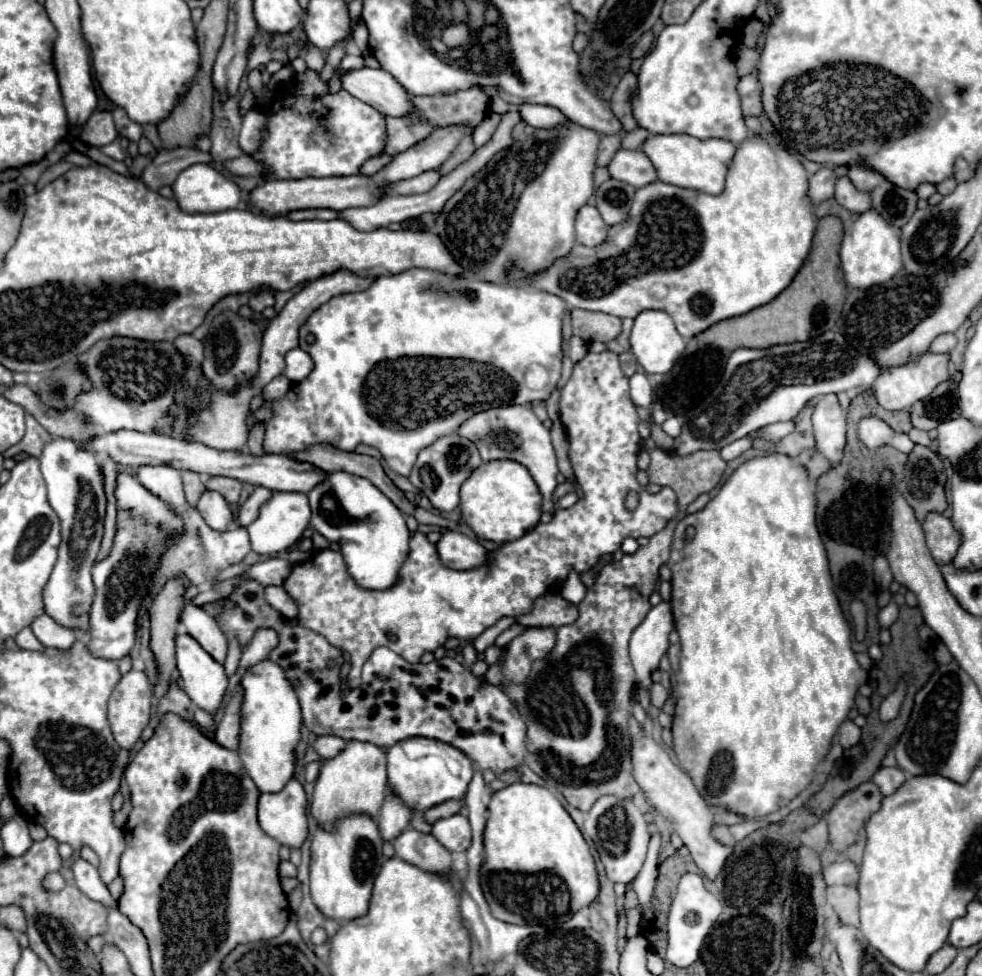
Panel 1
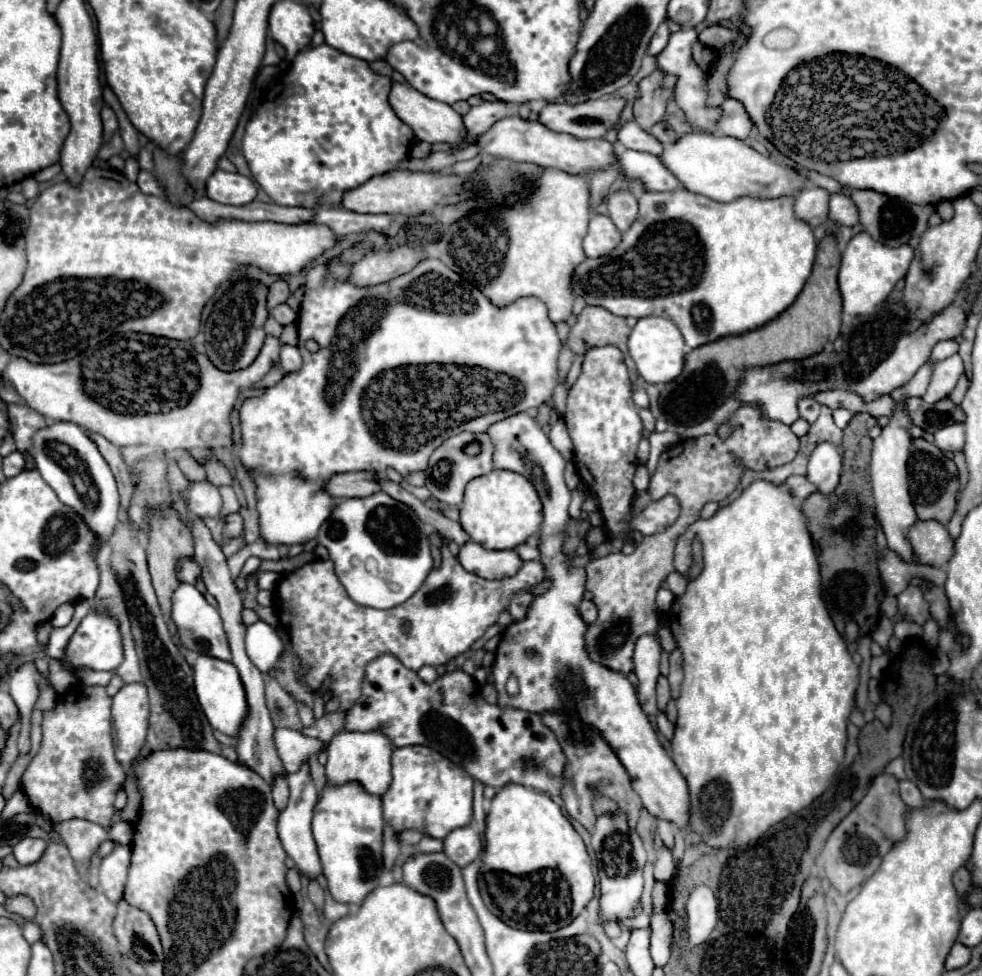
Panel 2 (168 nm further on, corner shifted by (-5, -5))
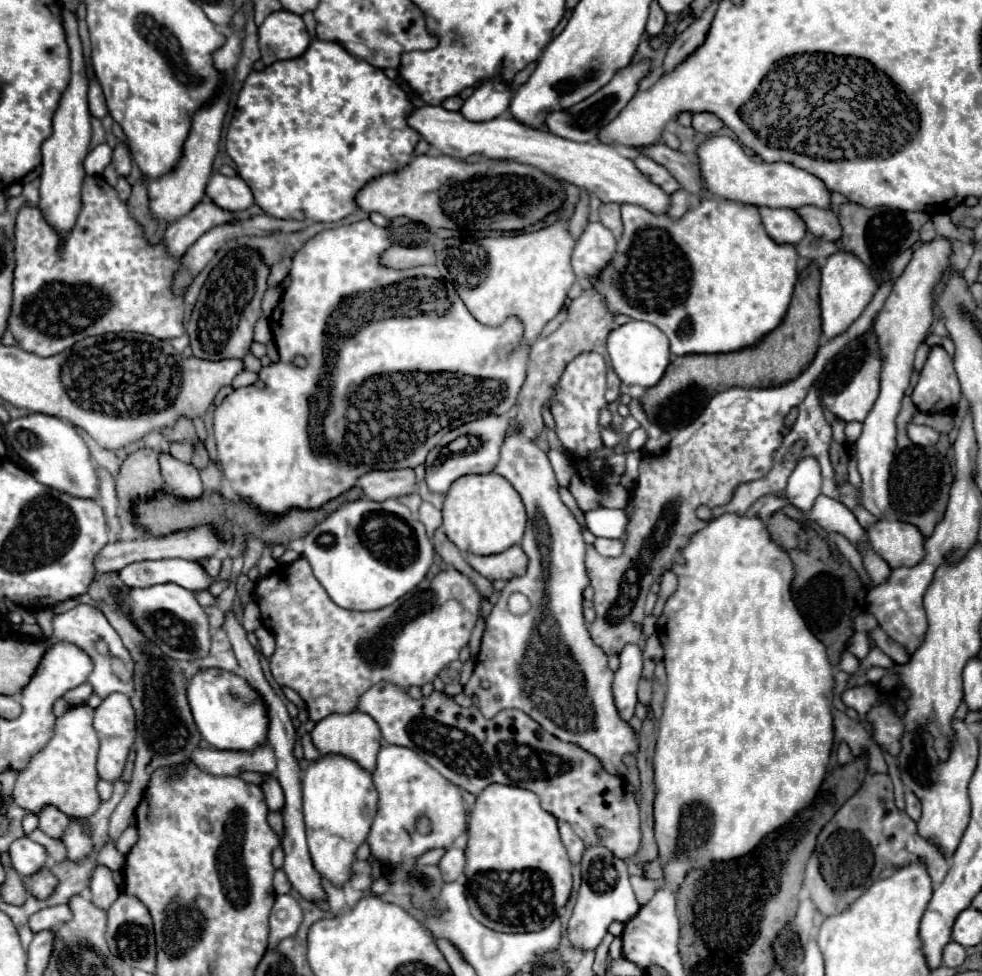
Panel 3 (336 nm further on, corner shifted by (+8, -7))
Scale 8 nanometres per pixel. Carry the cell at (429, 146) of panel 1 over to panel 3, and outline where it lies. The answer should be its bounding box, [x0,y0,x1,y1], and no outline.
[461,76,513,122]

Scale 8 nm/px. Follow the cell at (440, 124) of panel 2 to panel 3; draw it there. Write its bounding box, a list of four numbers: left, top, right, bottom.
[409,106,669,214]

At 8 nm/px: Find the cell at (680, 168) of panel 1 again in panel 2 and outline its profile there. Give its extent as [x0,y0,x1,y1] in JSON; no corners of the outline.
[660,132,804,202]

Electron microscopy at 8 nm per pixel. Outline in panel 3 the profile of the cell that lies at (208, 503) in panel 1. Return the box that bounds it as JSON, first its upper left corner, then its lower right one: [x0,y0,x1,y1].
[159,452,203,500]

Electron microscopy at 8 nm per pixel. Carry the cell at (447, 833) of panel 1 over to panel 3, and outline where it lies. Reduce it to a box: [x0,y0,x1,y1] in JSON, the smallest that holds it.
[439,848,465,882]

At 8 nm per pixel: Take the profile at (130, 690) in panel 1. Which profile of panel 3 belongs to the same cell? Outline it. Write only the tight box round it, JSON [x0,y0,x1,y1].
[93,692,135,782]

